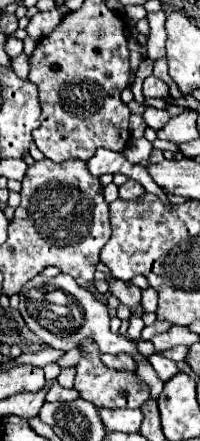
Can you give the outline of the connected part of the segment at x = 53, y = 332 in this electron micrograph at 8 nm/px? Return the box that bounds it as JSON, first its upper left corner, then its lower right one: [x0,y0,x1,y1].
[18,273,164,399]

